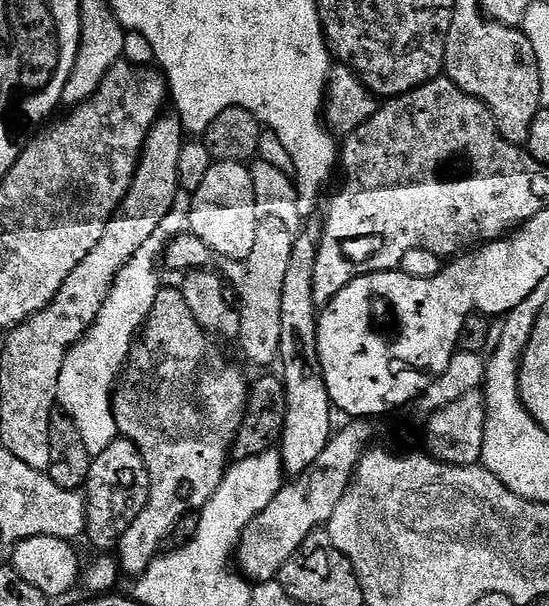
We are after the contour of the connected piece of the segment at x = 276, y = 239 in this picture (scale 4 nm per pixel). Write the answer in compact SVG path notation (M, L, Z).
M263 216L258 223L258 245L248 259L233 262L226 279L238 300L240 312L240 337L238 346L256 367L268 369L280 358L282 345L282 285L286 282L286 269L290 265L290 253L294 232L286 229L278 217Z

